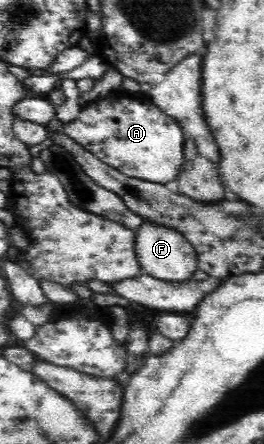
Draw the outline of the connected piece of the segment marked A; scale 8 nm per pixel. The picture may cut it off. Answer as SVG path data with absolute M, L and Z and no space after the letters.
M125 90L109 91L107 97L84 104L76 119L62 125L73 141L103 163L130 178L166 184L177 179L183 163L183 131L177 120L153 103L134 99Z

